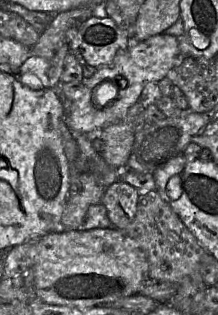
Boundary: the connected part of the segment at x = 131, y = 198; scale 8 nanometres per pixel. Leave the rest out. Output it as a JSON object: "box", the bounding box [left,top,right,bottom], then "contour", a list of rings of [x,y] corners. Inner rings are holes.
{"box":[101,181,138,230],"contour":[[[117,181],[106,188],[101,202],[114,228],[126,230],[135,217],[138,197],[137,189],[123,181]]]}

